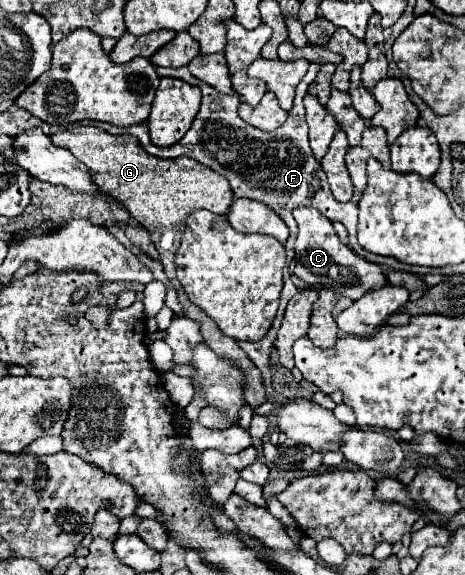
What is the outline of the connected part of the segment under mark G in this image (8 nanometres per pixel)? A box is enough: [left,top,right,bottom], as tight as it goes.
[52,127,266,409]

